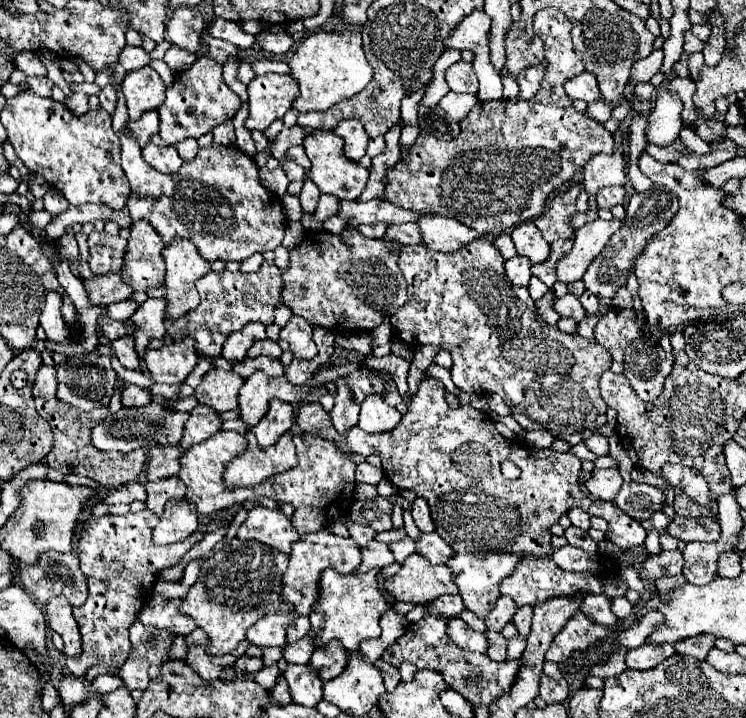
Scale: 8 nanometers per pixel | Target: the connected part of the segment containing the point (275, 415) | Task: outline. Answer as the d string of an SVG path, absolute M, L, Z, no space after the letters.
M272 399L268 413L256 427L252 427L252 433L256 435L260 447L268 447L274 445L280 439L280 435L284 435L292 427L292 423L294 423L292 405L280 399Z

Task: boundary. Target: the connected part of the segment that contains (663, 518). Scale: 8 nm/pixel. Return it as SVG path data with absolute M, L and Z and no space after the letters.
M656 511L650 519L642 521L642 527L644 529L658 529L658 531L664 531L668 527L668 523L672 523L672 517L664 515L662 511Z

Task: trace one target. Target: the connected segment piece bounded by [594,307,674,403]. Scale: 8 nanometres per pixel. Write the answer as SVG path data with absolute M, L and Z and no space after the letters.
M610 309L594 327L594 335L596 341L600 345L604 345L614 361L620 361L624 365L624 375L628 377L632 389L636 391L636 395L648 403L656 401L662 393L664 381L672 371L674 365L674 355L666 353L660 347L658 337L646 337L644 329L636 325L636 315L632 309Z

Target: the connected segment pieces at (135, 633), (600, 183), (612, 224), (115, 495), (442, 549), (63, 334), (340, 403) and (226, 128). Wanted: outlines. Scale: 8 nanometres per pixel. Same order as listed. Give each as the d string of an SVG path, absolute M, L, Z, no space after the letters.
M140 621L132 623L130 627L130 641L132 641L132 653L126 659L126 663L120 667L120 679L124 681L126 689L146 689L150 683L148 669L152 665L160 667L168 661L170 645L176 635L170 631L142 625Z
M620 131L614 133L614 139L614 155L594 155L582 169L582 187L588 195L596 195L602 187L626 183L626 167L620 149Z
M596 219L596 221L602 221L602 225L600 225L602 231L600 233L596 229L598 223L588 223L582 229L576 231L572 251L568 255L564 255L556 265L558 281L562 281L562 283L580 281L582 275L586 273L590 261L604 251L610 237L622 227L622 221L616 221L616 219L612 219L612 221Z
M128 483L116 491L112 491L104 503L132 503L136 499L144 501L144 495L146 495L146 489L142 483Z
M424 533L416 541L416 553L422 553L434 565L444 565L454 555L450 547L436 533Z
M50 291L46 295L46 307L40 315L40 325L46 331L46 337L50 341L66 341L68 339L68 325L64 323L62 315L60 315L60 307L62 307L62 295L58 291Z
M340 377L336 381L336 405L330 411L334 427L340 433L344 433L352 425L356 425L358 423L358 411L360 411L360 405L356 405L356 401L354 401L352 389L348 387L348 377Z
M224 123L224 125L218 125L214 131L214 141L220 143L220 145L236 145L236 135L234 135L234 127L232 123Z

